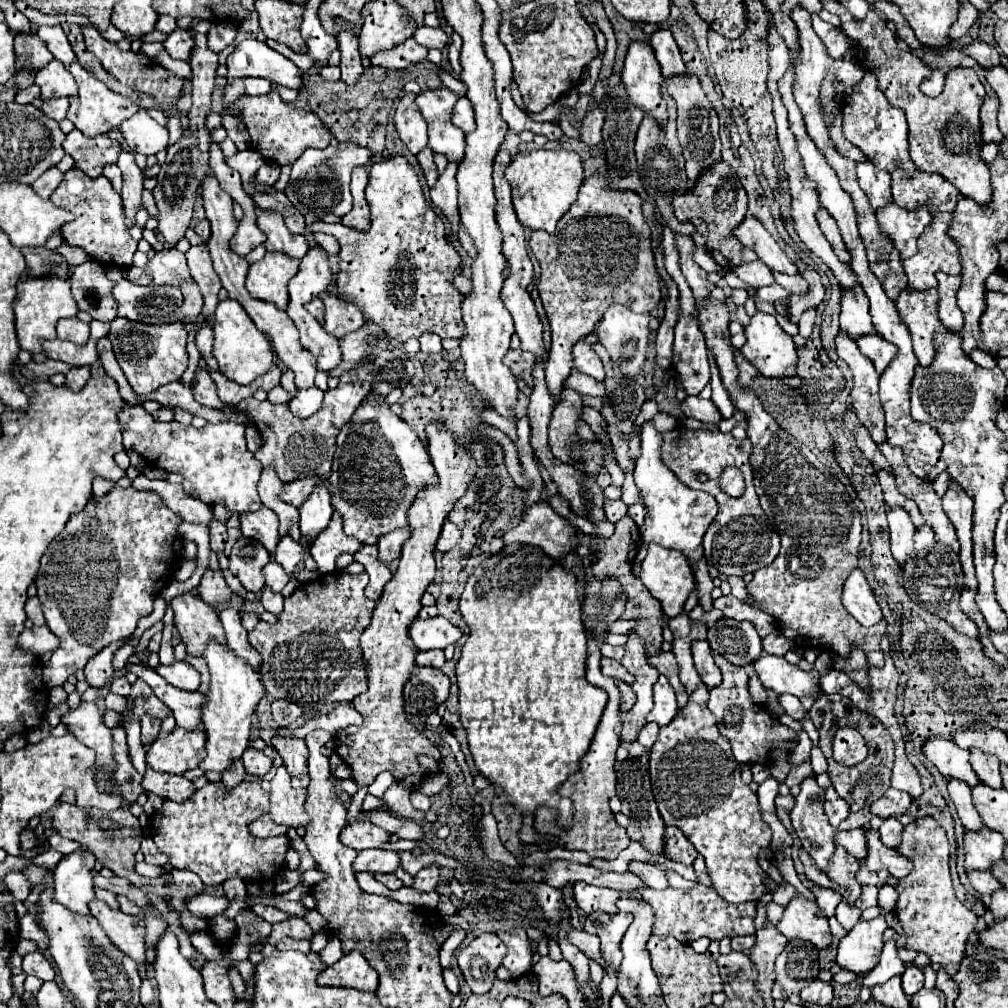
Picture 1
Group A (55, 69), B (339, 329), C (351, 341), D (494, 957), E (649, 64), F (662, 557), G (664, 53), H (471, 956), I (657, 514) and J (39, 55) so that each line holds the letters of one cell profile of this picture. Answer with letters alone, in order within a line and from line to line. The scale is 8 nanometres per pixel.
A
B
C
D H
E
F
G
I
J

